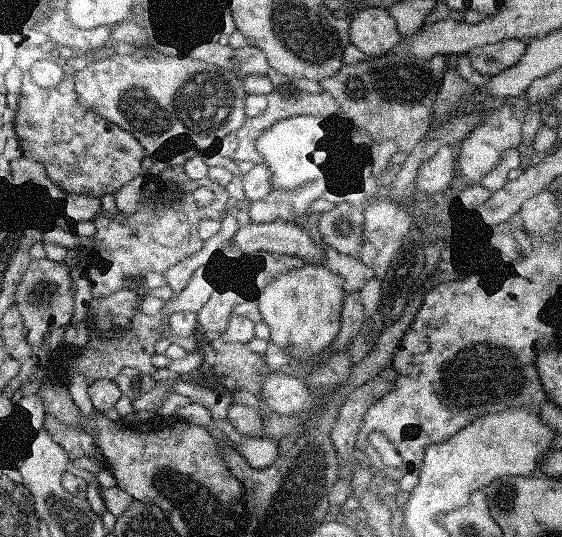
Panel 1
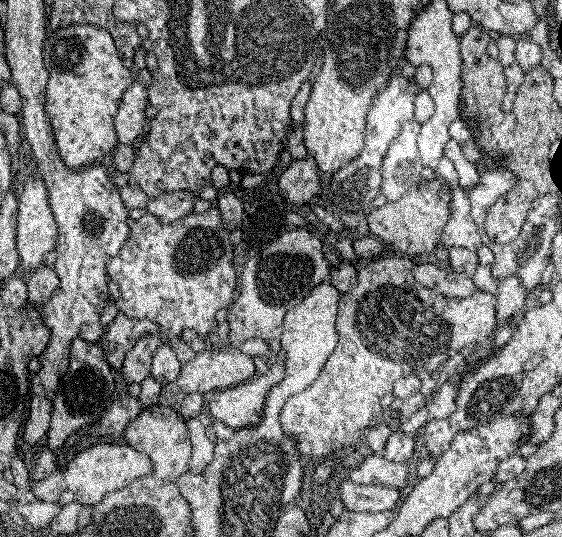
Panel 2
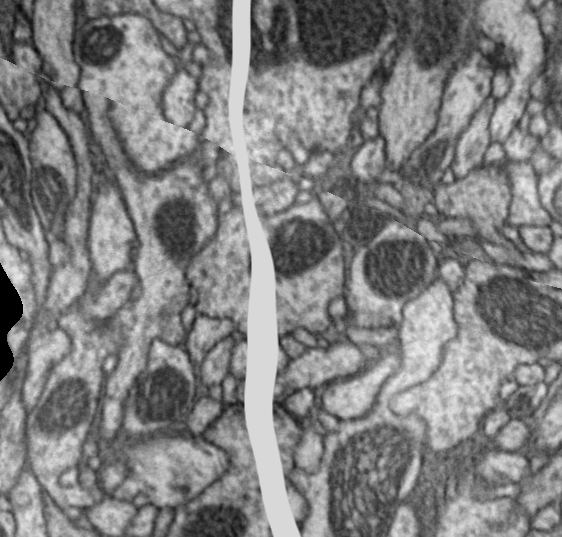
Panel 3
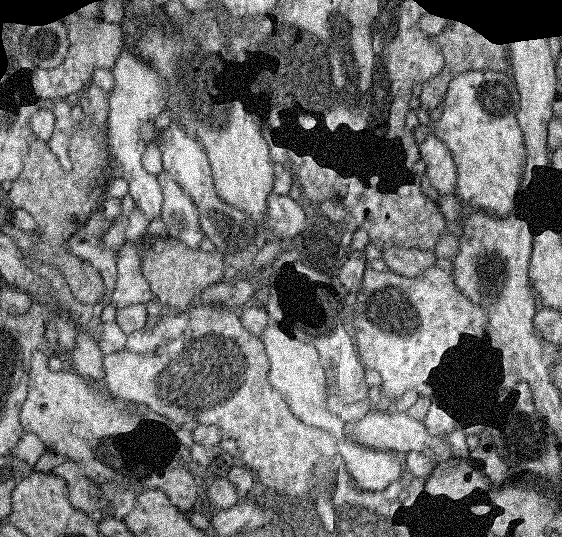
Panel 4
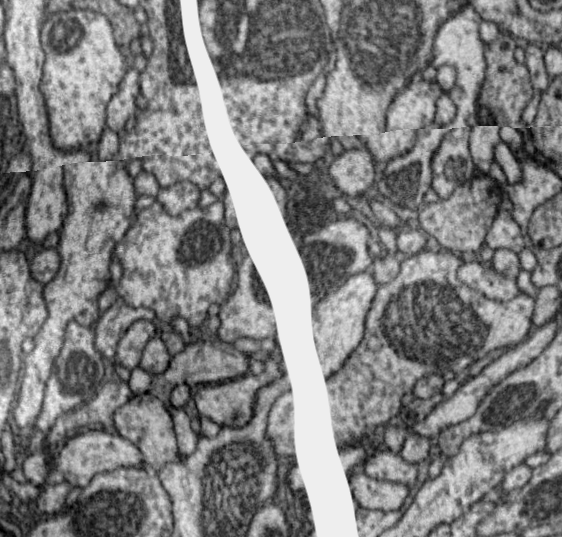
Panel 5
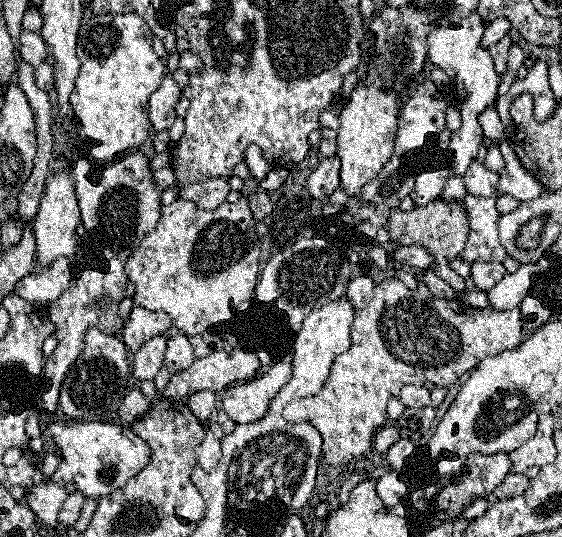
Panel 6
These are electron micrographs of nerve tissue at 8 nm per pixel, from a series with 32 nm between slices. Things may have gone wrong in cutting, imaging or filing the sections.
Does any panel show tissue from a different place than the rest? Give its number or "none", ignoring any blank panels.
1

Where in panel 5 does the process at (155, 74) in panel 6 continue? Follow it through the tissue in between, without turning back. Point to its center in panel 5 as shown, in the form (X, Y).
(83, 71)

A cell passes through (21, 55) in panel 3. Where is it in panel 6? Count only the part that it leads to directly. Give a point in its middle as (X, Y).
(33, 50)

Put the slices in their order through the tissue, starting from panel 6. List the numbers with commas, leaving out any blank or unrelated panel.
6, 3, 4, 2, 5

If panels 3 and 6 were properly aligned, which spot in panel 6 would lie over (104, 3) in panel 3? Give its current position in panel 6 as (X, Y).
(109, 1)

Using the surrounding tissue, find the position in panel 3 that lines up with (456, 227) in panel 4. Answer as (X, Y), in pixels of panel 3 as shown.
(205, 175)

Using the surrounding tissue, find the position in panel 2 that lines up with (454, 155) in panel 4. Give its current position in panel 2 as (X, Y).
(114, 105)

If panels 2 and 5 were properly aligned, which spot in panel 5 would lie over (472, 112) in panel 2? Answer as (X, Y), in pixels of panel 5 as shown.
(493, 118)

